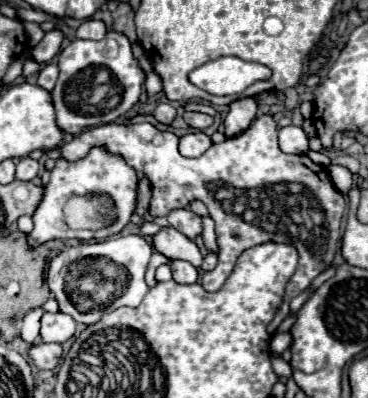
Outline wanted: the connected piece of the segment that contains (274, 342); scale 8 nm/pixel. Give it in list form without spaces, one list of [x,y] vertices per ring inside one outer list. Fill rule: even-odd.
[[[289,332],[279,333],[272,337],[270,342],[271,352],[281,355],[292,343],[292,336]]]

